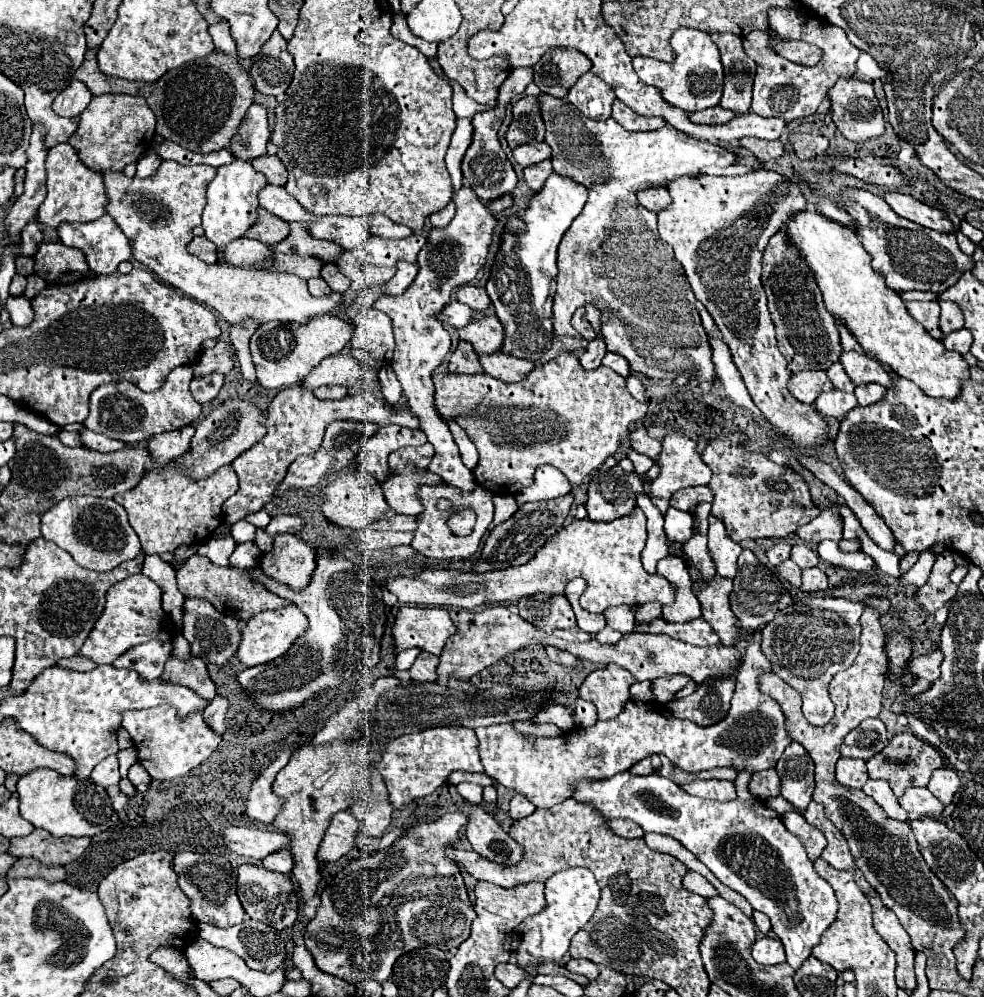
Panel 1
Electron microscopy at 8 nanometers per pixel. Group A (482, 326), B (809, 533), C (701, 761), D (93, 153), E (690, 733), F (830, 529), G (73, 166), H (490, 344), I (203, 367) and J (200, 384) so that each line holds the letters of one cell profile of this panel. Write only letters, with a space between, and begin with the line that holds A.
A H
B F
C E
D
G
I
J

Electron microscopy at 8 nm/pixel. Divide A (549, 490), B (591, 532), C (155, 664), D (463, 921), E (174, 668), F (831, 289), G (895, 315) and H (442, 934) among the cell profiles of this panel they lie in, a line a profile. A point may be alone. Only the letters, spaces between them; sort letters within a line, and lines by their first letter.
A
B
C
D H
E
F G

